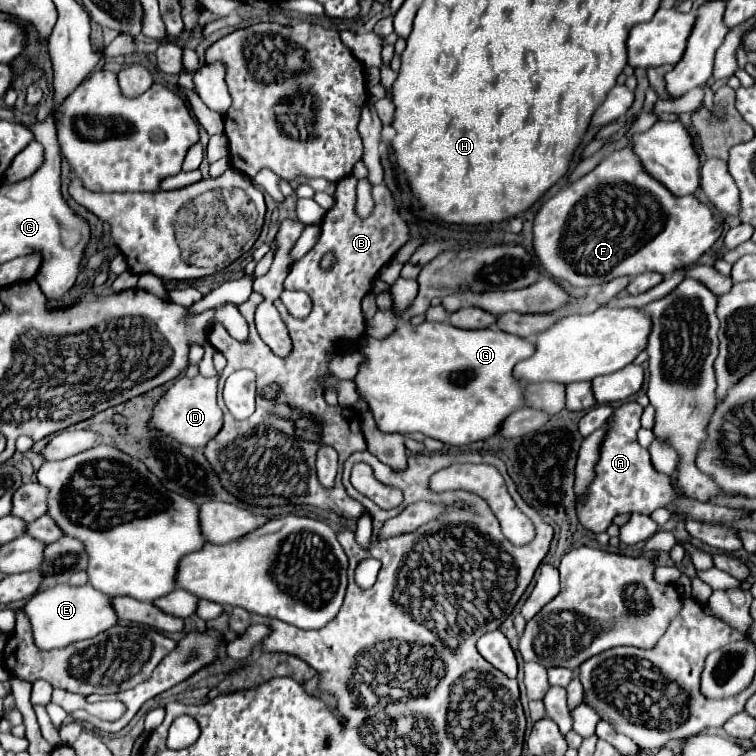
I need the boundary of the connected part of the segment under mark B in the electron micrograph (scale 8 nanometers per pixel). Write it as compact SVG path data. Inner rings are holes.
M347 176L341 182L337 182L333 194L335 204L331 210L327 210L323 218L319 242L305 254L305 258L293 262L285 278L285 286L289 286L289 290L303 290L309 294L309 298L313 300L311 314L303 320L295 320L285 310L283 302L275 300L275 308L279 310L291 334L293 352L287 358L279 358L271 352L271 348L263 340L259 340L253 322L253 312L263 302L263 296L257 292L253 292L249 300L237 306L251 330L251 342L247 346L233 340L223 328L223 324L213 324L207 334L209 344L227 358L227 366L219 376L219 406L223 410L223 428L211 440L209 444L211 450L207 448L205 454L211 466L215 466L215 472L219 474L223 486L231 494L253 506L311 504L323 510L331 510L347 520L357 520L367 512L359 502L355 502L345 492L341 484L341 472L337 474L333 488L323 488L317 480L315 468L301 468L301 466L315 466L317 450L321 446L331 446L337 450L339 468L343 468L343 462L353 452L367 448L363 432L359 428L359 414L355 410L343 410L341 406L329 406L323 398L323 386L319 380L331 374L329 358L335 354L339 342L359 342L359 338L363 338L365 318L361 314L361 300L369 292L379 268L385 262L389 262L411 238L409 226L397 214L393 196L383 184L373 186L371 190L375 202L373 212L367 218L359 218L355 214L357 204L355 184L357 184L355 176ZM327 252L333 254L335 262L329 270L323 270L321 260ZM239 368L249 368L257 374L257 410L253 412L251 418L243 422L235 420L229 414L221 394L227 376ZM281 406L287 406L285 408L287 412L283 410L281 414ZM301 420L305 420L307 424L301 424ZM273 450L275 458L279 460L283 452L289 452L289 464L283 464L289 468L273 468Z

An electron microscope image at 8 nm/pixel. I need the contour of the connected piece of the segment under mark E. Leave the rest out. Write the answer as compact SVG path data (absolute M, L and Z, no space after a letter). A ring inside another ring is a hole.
M55 584L37 592L25 604L25 612L33 624L33 638L41 650L63 648L75 640L93 638L117 624L117 614L111 606L111 596L95 590L91 584L83 586L69 586L69 584Z

